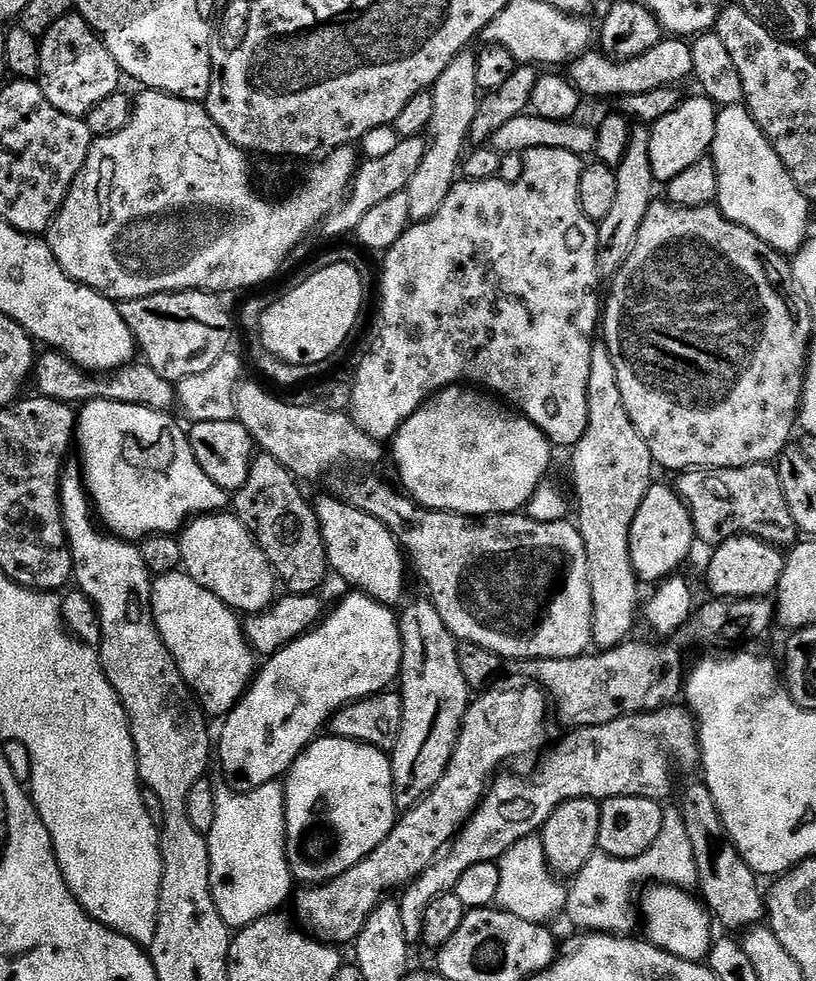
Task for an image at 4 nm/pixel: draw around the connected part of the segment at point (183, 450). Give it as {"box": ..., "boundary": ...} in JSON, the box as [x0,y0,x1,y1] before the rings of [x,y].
{"box":[75,400,230,542],"boundary":[[[92,400],[78,412],[75,439],[78,441],[82,475],[92,498],[95,515],[107,531],[129,542],[143,542],[149,536],[176,534],[189,520],[225,511],[230,504],[229,493],[224,492],[198,466],[187,431],[172,421],[166,412],[155,412],[146,406],[130,406],[122,402]]]}

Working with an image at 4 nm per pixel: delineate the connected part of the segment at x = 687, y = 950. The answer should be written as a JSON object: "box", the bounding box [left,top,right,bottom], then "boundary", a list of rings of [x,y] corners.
{"box":[638,883,714,961],"boundary":[[[653,883],[643,891],[644,897],[641,895],[638,900],[638,912],[642,917],[642,924],[644,920],[643,935],[648,943],[683,960],[707,961],[714,939],[714,921],[703,899],[671,884]]]}

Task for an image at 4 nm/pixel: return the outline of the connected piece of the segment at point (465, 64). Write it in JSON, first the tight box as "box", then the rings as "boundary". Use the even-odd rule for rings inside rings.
{"box":[406,50,482,222],"boundary":[[[465,50],[458,53],[454,62],[450,62],[450,66],[446,66],[446,70],[442,70],[442,74],[438,74],[430,91],[434,98],[434,118],[426,133],[427,144],[422,154],[422,162],[418,162],[418,171],[415,172],[414,178],[410,178],[406,189],[410,198],[410,218],[413,222],[429,220],[434,218],[434,214],[438,214],[438,206],[442,206],[442,202],[446,202],[446,194],[450,194],[452,185],[456,183],[458,173],[461,171],[462,161],[466,155],[464,144],[469,143],[470,126],[474,122],[474,114],[482,99],[482,93],[478,86],[476,52]]]}

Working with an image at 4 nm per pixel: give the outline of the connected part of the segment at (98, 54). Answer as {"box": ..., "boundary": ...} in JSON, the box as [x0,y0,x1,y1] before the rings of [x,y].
{"box":[38,14,122,117],"boundary":[[[69,14],[58,18],[58,22],[50,26],[48,33],[40,40],[40,57],[42,66],[38,77],[39,86],[46,94],[46,98],[50,98],[50,106],[62,110],[62,114],[87,117],[88,112],[94,110],[98,102],[102,102],[102,98],[110,98],[110,94],[121,91],[122,73],[118,62],[114,62],[104,41],[79,14]]]}

